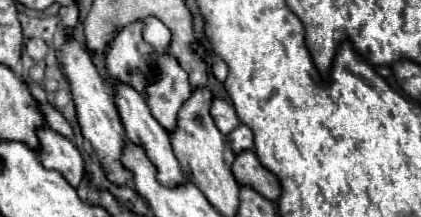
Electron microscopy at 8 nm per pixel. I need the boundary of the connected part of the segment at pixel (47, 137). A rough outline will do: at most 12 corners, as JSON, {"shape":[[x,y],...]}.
{"shape":[[47,126],[37,130],[39,162],[73,188],[83,178],[75,144]]}

